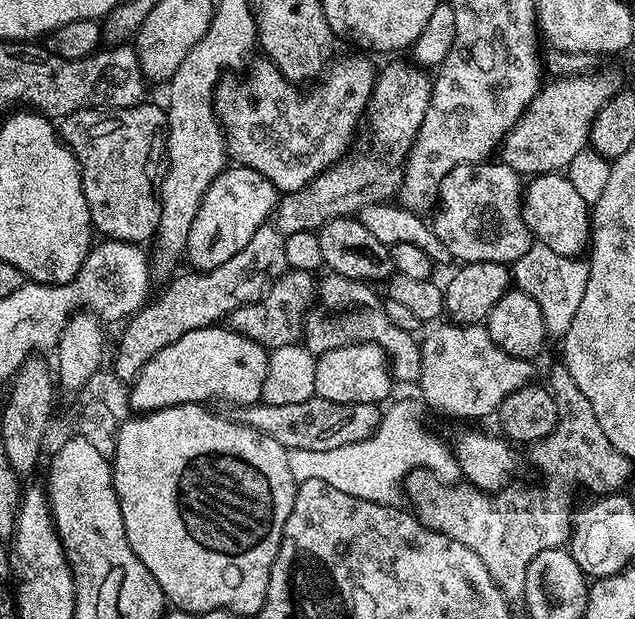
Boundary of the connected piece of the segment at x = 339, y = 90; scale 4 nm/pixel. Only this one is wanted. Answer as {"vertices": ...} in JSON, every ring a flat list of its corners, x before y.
{"vertices":[[352,52,349,58,344,58,339,62,339,60,333,61,329,65,326,73,323,75,322,80,317,81,309,94,303,94,303,89,298,88,297,83,289,82,286,76,282,76,282,72,277,68,275,64,267,60,261,60,261,62,253,61,251,63,252,71,245,76,244,82,235,82,234,79,228,78,229,76,221,77,220,81,217,83,217,87,214,91,214,105,216,108,216,116,220,119,220,125,224,132,224,140,228,144,229,155,239,165,248,166,254,172,258,172,262,176,266,176,266,180,270,180,270,184,274,184,274,188,277,192,283,192,289,194,294,192,298,188,302,188,306,184,310,184,310,180,314,180,320,175,323,170,328,169,329,166,335,164,335,162,340,161,345,154,349,153,350,147,348,146,352,142,352,137,356,134,356,125,361,125,362,119,365,117,368,102,372,99,372,89,376,83,376,76,378,73,377,67,372,67,371,57,365,56,360,52]]}

